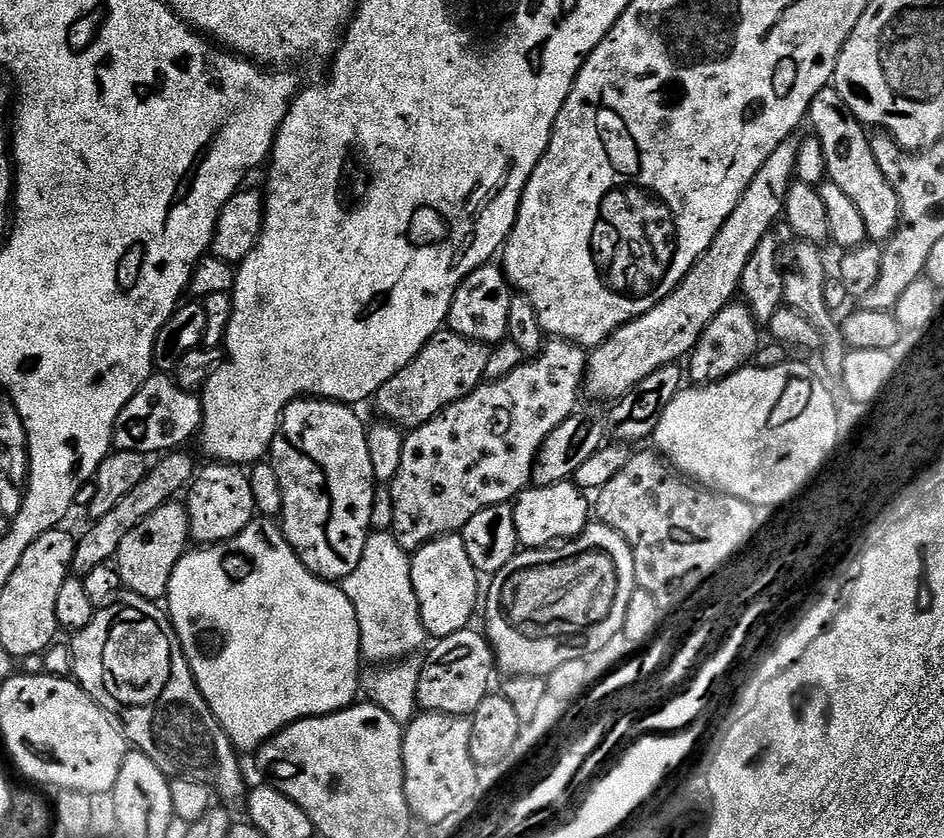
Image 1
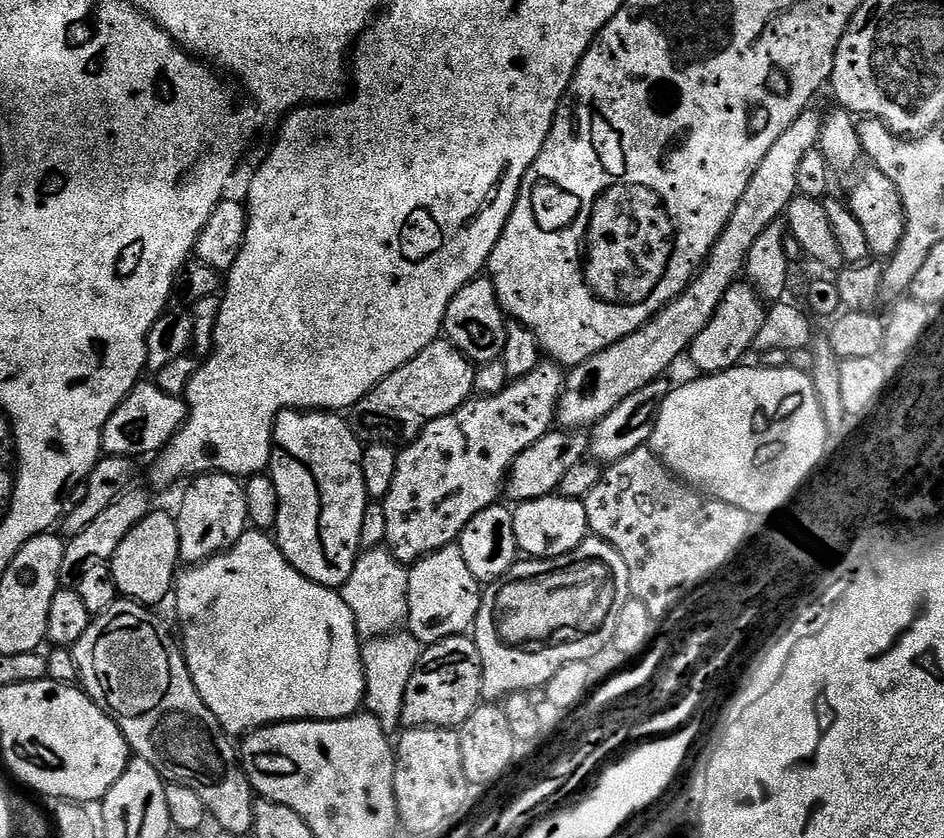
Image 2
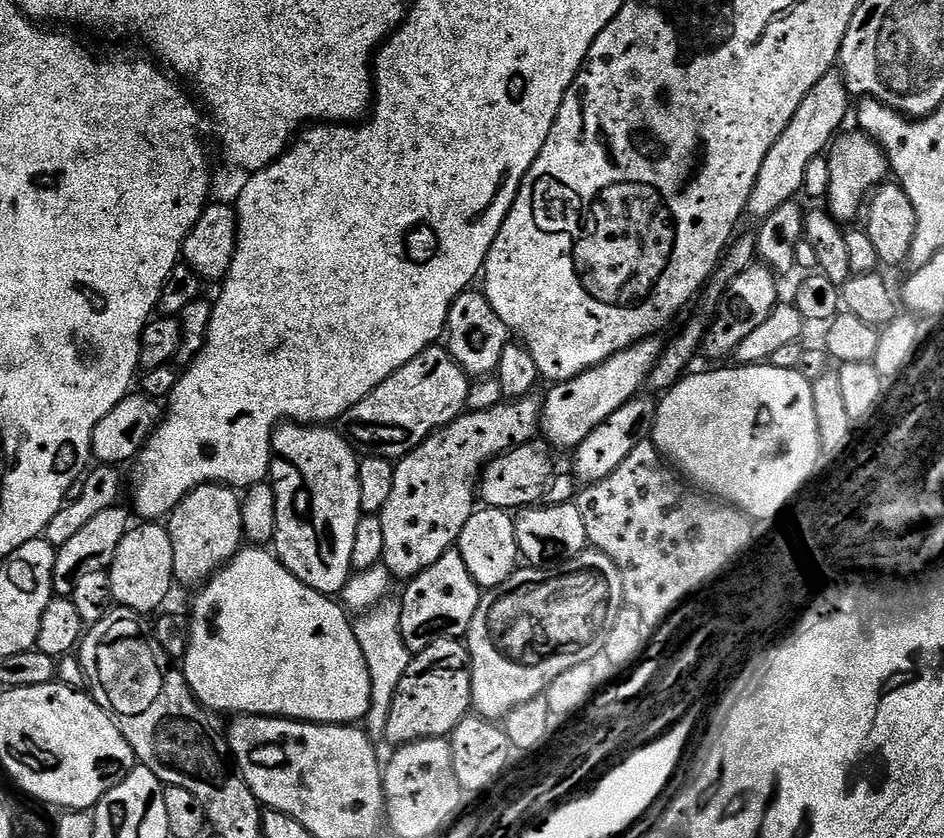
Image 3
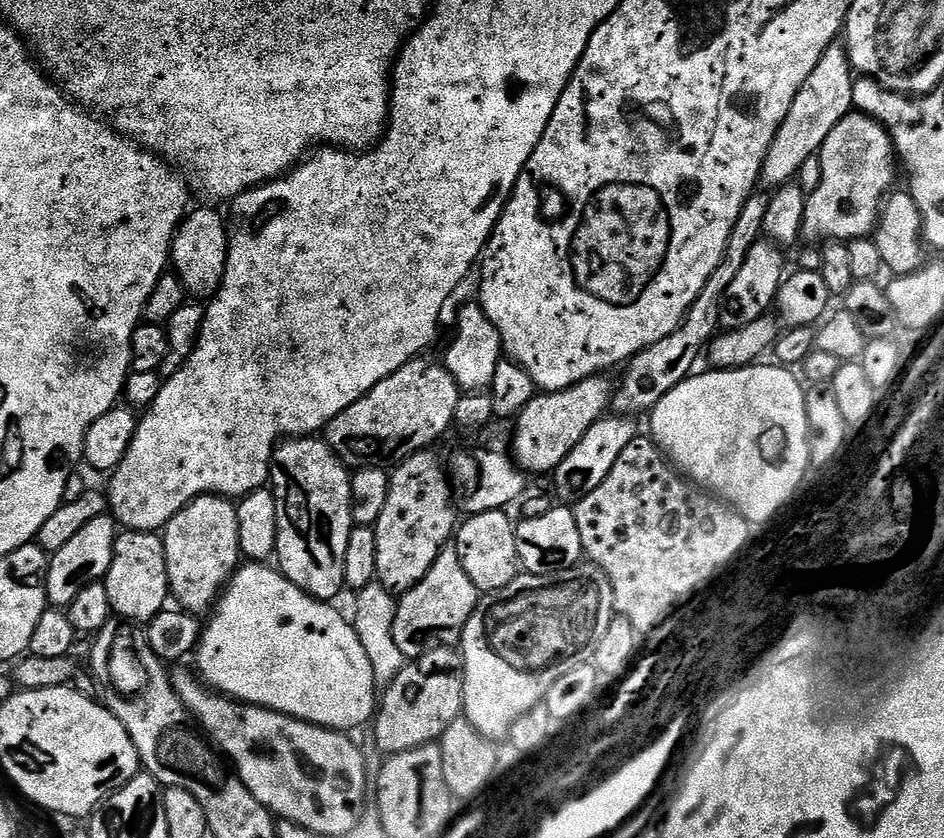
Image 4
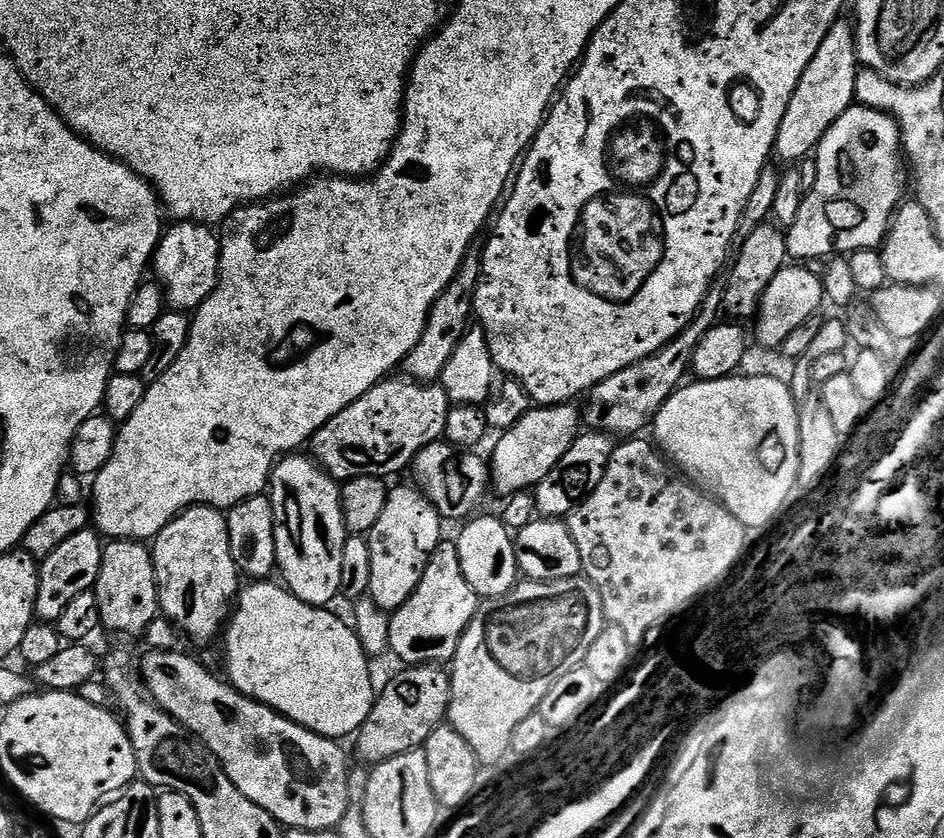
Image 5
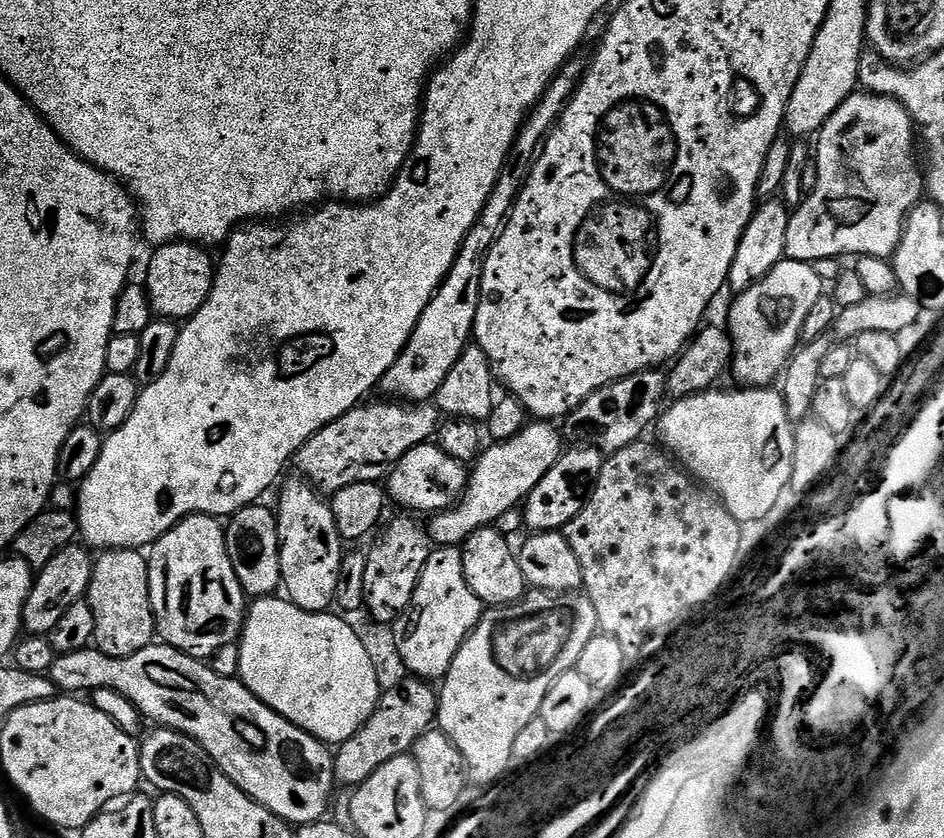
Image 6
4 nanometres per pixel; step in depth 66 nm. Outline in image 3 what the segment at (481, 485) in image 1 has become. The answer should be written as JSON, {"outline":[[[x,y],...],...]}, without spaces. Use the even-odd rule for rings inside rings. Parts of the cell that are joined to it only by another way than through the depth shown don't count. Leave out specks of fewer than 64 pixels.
{"outline":[[[529,394],[520,399],[505,399],[490,409],[465,411],[446,427],[427,436],[413,452],[407,452],[400,457],[395,465],[394,487],[390,498],[378,514],[382,522],[382,564],[397,581],[412,580],[422,574],[422,570],[434,566],[434,562],[438,562],[442,554],[453,551],[466,522],[470,522],[478,504],[478,473],[495,456],[501,456],[521,444],[529,443],[535,437],[532,435],[537,435],[542,404],[534,397],[535,395]]]}

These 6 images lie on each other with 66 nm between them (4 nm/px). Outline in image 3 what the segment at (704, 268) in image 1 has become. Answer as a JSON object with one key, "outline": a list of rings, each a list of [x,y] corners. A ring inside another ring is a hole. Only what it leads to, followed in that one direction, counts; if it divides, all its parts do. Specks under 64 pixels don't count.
{"outline":[[[827,74],[820,79],[802,98],[798,110],[794,110],[794,118],[782,130],[782,134],[770,146],[762,166],[758,170],[758,178],[752,187],[748,199],[747,215],[755,218],[769,216],[778,206],[797,199],[798,193],[804,187],[806,166],[814,157],[821,155],[831,145],[834,137],[845,127],[844,119],[849,119],[850,93],[843,79],[836,74]],[[841,127],[841,128],[840,128]],[[840,128],[840,129],[839,129]],[[656,338],[640,340],[574,378],[553,383],[549,387],[552,389],[542,396],[539,431],[542,436],[544,432],[543,439],[553,449],[574,450],[578,447],[586,434],[602,426],[602,422],[606,422],[614,410],[618,410],[639,393],[636,391],[645,385],[653,365],[660,357],[662,344],[658,341]]]}

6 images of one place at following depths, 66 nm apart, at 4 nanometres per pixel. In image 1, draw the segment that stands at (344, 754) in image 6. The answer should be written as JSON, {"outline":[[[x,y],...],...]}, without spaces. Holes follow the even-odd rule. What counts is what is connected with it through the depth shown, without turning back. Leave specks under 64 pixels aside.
{"outline":[[[471,627],[463,628],[458,634],[450,634],[444,640],[436,640],[433,643],[432,653],[425,659],[423,658],[423,667],[420,669],[420,677],[418,678],[417,688],[417,705],[425,712],[441,712],[442,714],[450,714],[451,716],[466,716],[471,717],[474,710],[478,710],[478,702],[482,702],[482,698],[486,698],[490,694],[488,688],[492,684],[492,668],[494,669],[494,653],[491,644],[488,642],[488,637],[483,631],[472,632]]]}

